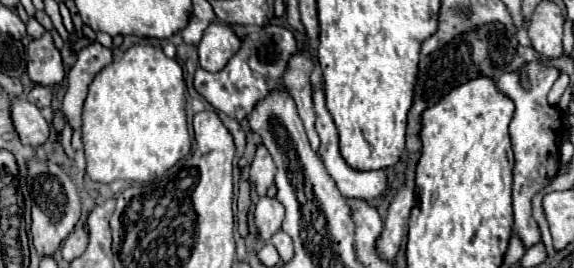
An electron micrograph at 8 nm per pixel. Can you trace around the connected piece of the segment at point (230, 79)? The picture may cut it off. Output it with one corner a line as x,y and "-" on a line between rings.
265,25
259,31
247,33
247,37
241,43
241,49
221,71
209,73
205,69
197,69
193,87
217,111
223,111
229,117
243,121
255,109
255,105
263,101
263,97
283,89
283,73
287,71
289,59
295,53
299,53
297,41
289,29
279,25

